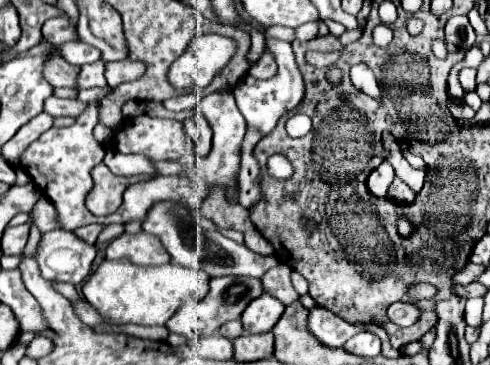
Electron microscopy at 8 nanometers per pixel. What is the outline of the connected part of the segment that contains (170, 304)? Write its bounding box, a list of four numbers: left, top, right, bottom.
[82,259,208,325]

